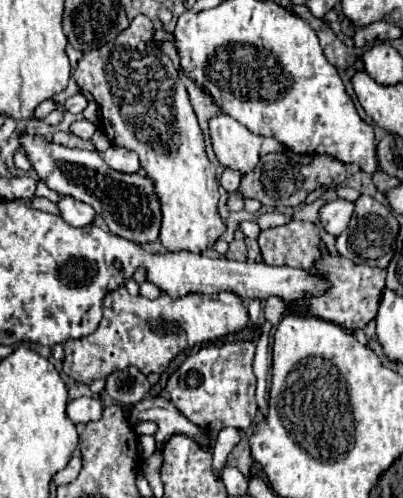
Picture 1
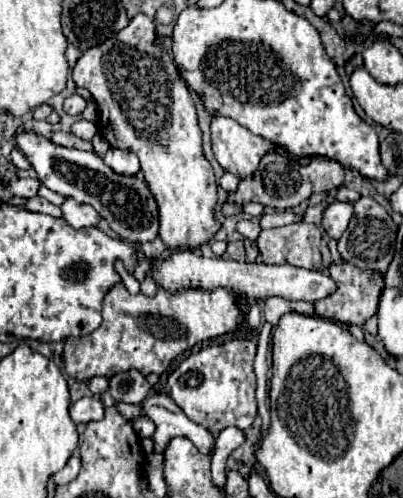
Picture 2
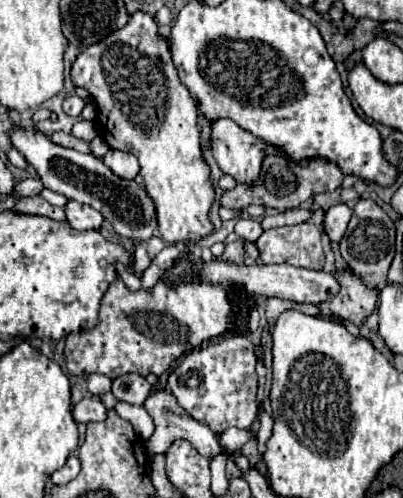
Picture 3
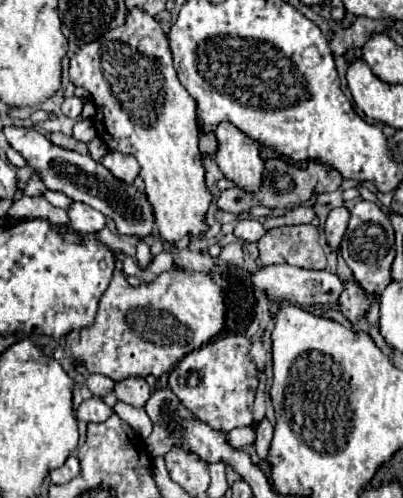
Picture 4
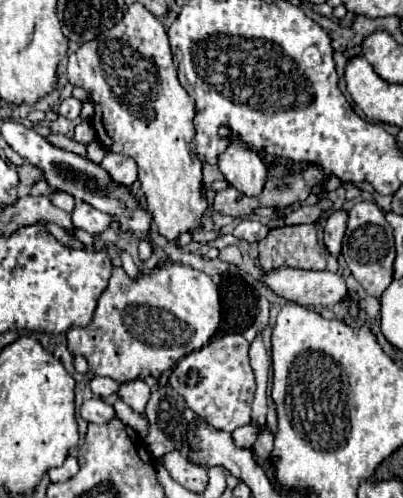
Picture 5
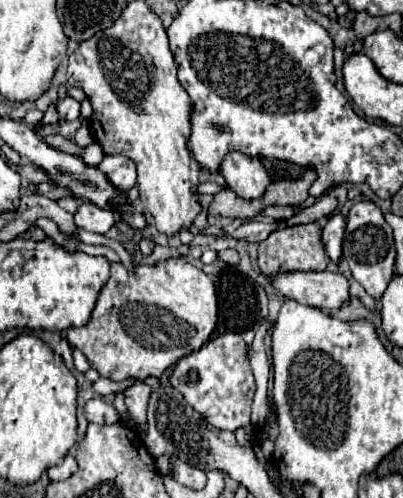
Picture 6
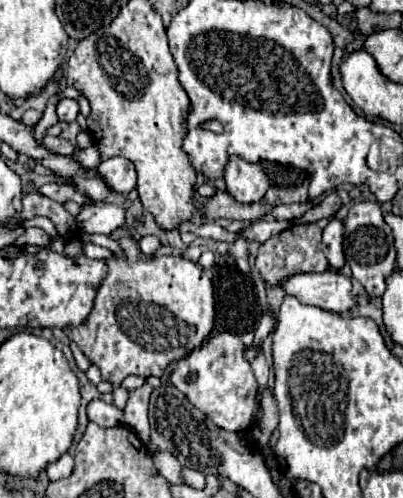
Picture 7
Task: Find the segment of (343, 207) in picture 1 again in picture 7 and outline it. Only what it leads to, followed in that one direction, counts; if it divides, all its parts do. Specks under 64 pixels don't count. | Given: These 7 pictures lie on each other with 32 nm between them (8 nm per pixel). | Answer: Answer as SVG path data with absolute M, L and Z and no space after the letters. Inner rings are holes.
M332 218L322 234L322 252L328 258L330 266L338 272L344 266L344 252L342 252L342 222Z

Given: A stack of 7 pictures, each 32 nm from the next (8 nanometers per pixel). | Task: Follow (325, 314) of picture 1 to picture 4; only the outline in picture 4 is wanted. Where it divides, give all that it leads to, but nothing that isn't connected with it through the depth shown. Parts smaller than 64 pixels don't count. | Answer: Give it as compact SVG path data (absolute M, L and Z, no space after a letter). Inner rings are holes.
M346 284L344 296L340 296L338 306L340 306L342 314L344 314L350 322L358 322L358 320L366 314L366 310L368 310L368 306L370 306L370 298L372 298L372 296L368 296L360 286L356 286L356 284Z

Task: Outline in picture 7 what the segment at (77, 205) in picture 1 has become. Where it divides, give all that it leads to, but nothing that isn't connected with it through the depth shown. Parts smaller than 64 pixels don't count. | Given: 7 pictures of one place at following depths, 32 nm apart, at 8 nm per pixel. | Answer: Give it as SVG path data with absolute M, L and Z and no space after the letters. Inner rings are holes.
M112 202L82 206L82 212L76 216L76 222L82 230L90 234L110 236L114 230L126 226L126 208Z

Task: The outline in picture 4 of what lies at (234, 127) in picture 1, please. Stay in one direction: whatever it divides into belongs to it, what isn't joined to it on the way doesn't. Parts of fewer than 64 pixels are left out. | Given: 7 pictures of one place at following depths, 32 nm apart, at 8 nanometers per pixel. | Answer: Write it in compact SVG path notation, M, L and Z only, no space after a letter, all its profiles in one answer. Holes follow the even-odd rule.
M224 122L216 128L220 150L216 152L216 164L222 174L234 182L240 190L256 194L262 186L264 160L260 158L258 144L252 144L240 130Z

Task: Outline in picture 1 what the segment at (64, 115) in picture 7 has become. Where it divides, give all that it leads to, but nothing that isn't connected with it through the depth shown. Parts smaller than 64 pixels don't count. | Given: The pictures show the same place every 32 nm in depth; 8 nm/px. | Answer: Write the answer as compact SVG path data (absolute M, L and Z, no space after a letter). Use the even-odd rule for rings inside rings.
M74 94L74 96L70 96L66 102L64 102L64 108L66 108L66 112L70 112L70 114L80 114L84 108L86 108L86 98L82 96L82 94Z

